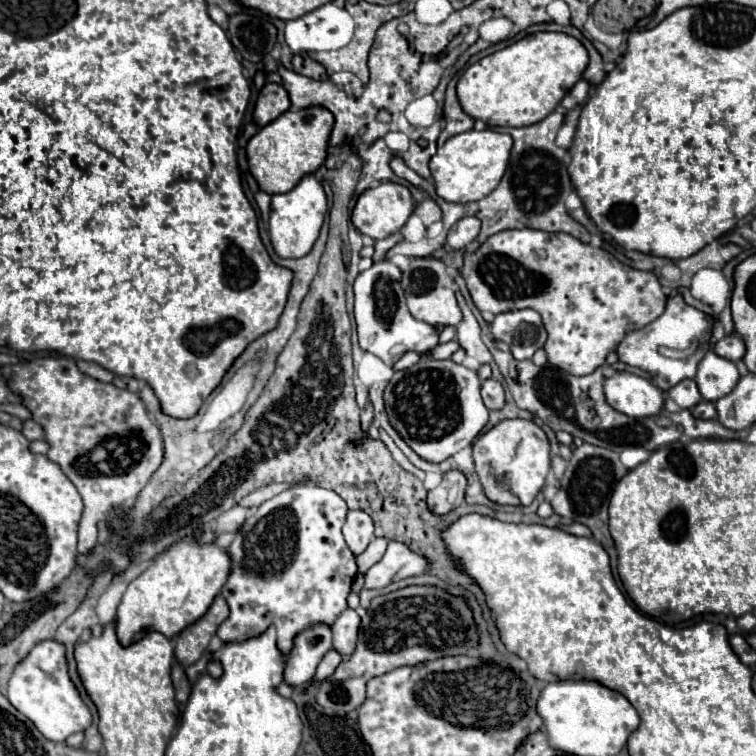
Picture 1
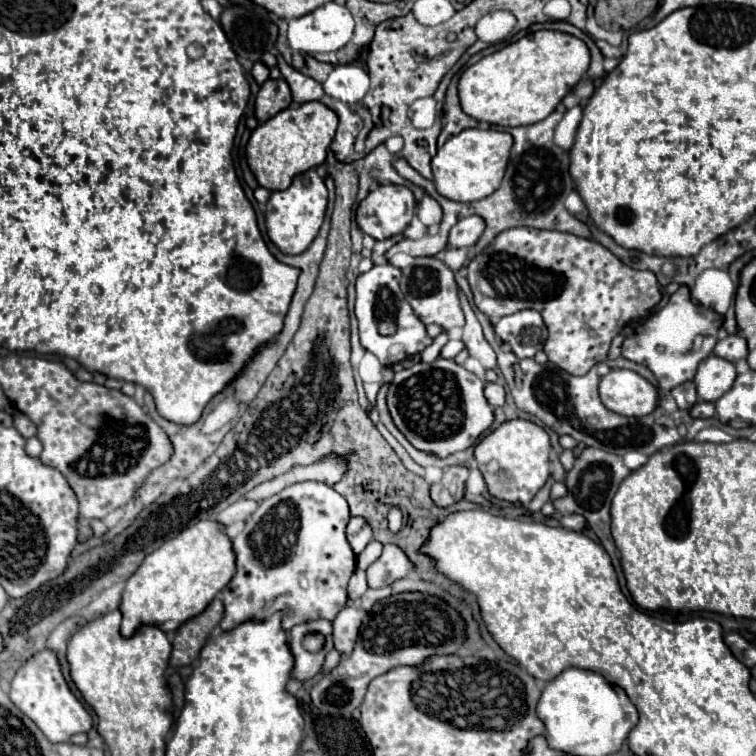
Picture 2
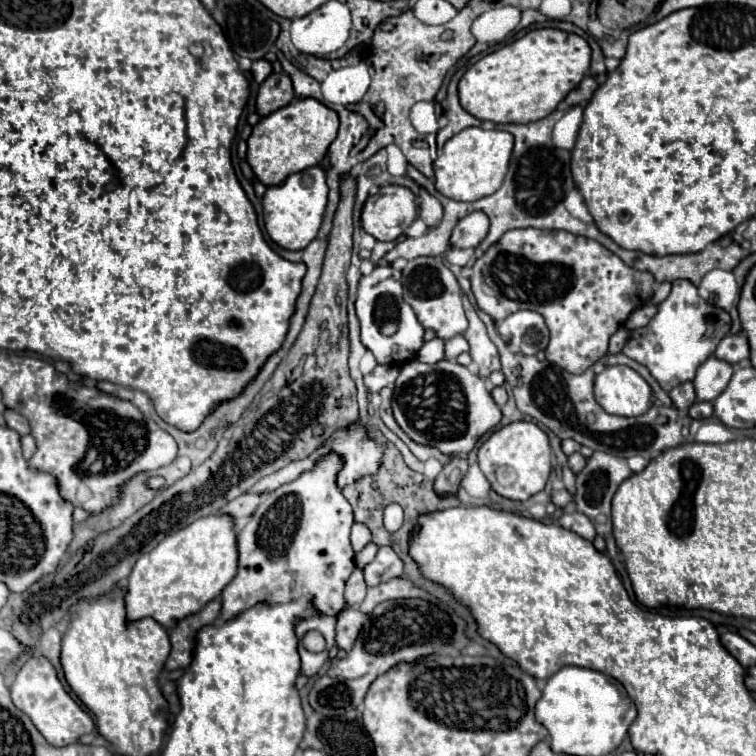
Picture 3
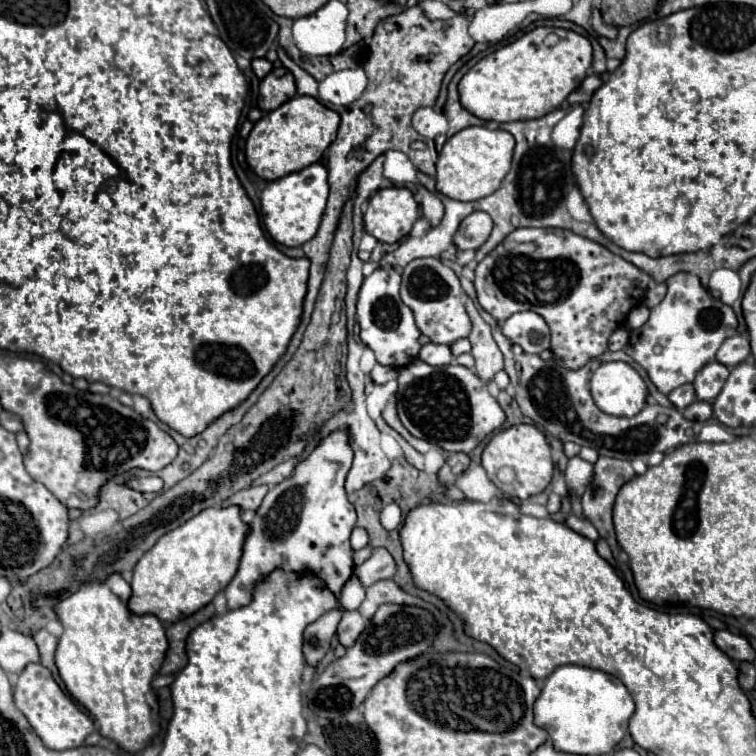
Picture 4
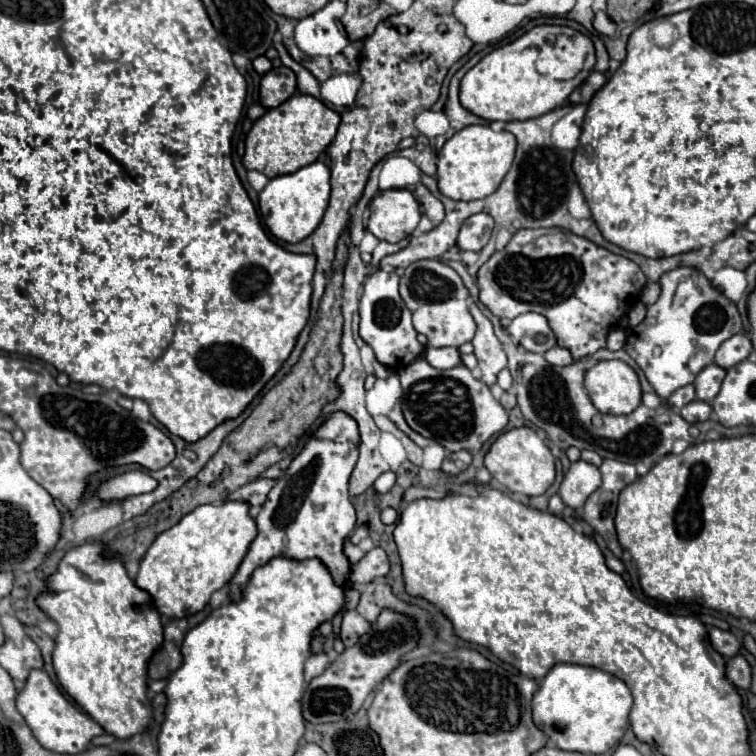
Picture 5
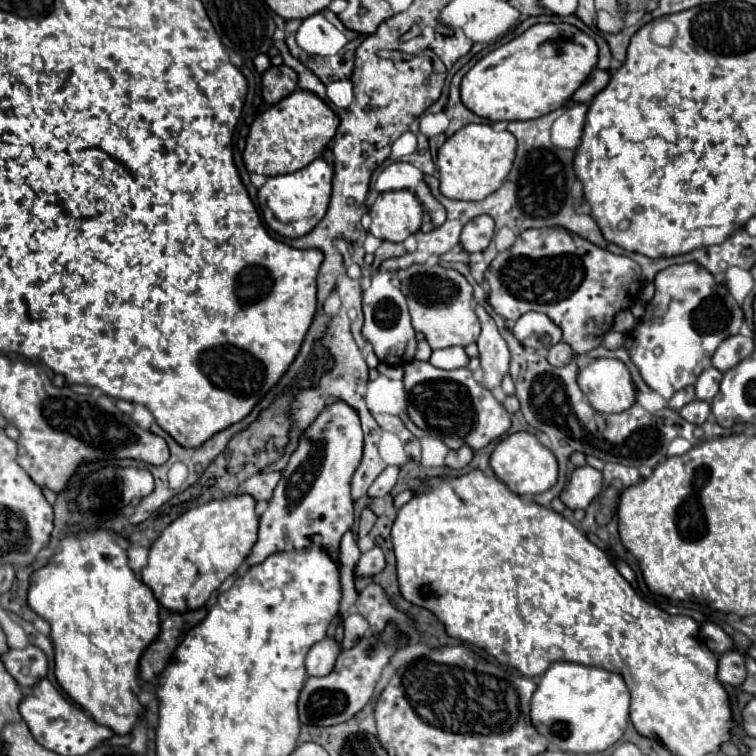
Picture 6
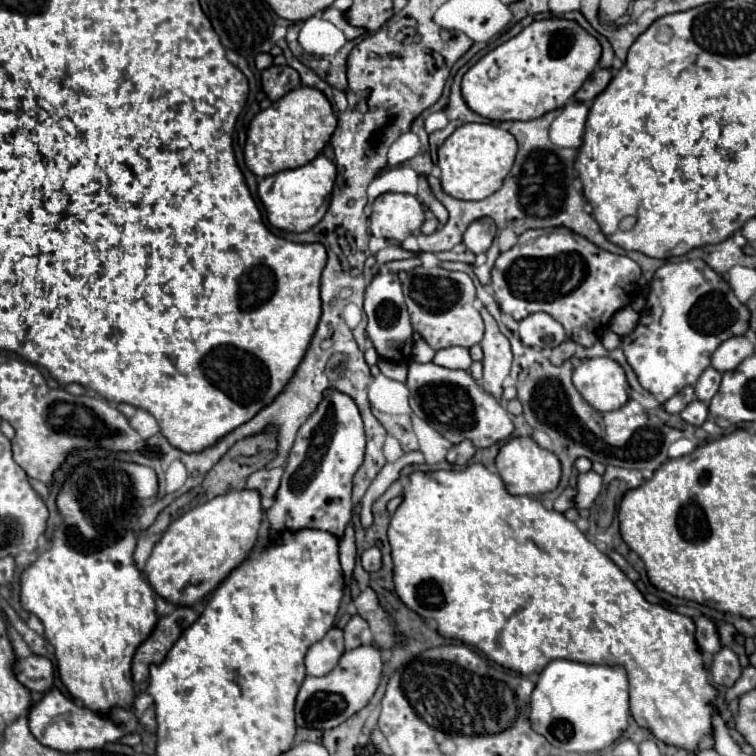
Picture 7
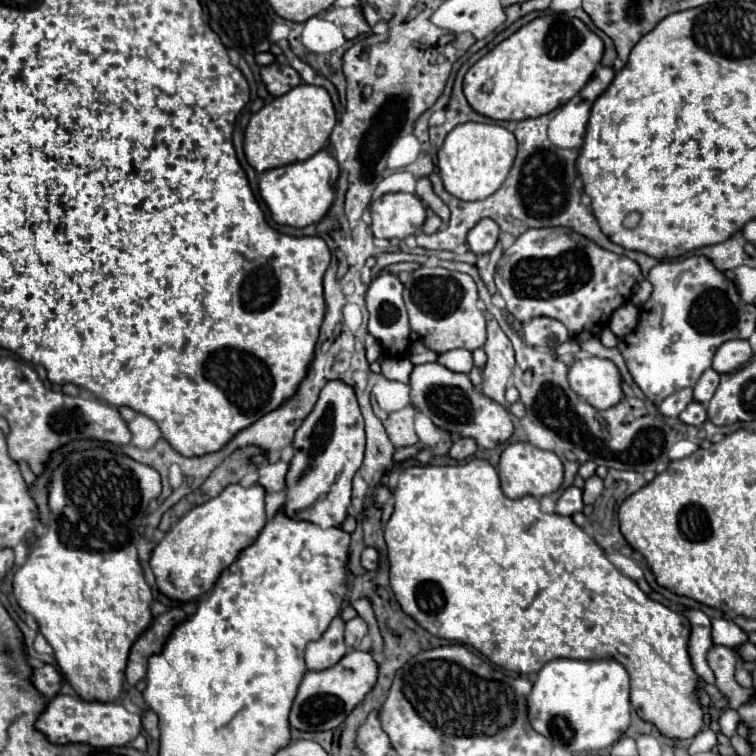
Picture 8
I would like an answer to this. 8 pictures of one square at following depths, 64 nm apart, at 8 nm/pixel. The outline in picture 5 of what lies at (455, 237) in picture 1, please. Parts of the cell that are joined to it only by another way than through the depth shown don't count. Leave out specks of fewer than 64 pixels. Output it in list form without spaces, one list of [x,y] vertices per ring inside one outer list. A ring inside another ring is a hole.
[[[478,212],[478,214],[470,216],[460,228],[458,242],[456,242],[458,248],[460,250],[474,250],[474,252],[482,250],[490,240],[492,228],[494,228],[494,220],[486,212]]]

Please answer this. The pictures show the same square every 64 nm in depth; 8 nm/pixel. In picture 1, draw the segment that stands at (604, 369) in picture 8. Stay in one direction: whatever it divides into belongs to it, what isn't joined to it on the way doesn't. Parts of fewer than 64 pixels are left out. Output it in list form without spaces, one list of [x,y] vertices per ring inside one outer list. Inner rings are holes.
[[[630,372],[606,378],[604,394],[614,410],[632,418],[656,416],[664,408],[664,392],[650,380]]]

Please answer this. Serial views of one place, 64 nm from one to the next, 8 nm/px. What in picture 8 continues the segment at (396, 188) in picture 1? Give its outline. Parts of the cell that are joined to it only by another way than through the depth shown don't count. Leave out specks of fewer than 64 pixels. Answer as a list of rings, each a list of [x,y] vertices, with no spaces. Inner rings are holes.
[[[404,192],[384,194],[382,198],[374,200],[370,214],[372,234],[386,240],[404,240],[406,236],[416,234],[426,220],[426,208],[420,198]]]

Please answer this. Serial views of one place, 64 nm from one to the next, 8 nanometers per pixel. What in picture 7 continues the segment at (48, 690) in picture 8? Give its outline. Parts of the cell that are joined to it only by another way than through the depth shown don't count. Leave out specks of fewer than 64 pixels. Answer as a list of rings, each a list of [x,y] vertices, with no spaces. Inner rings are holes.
[[[30,654],[26,658],[16,658],[12,668],[18,682],[24,684],[34,694],[44,694],[52,686],[54,670],[52,670],[52,662],[46,656]]]

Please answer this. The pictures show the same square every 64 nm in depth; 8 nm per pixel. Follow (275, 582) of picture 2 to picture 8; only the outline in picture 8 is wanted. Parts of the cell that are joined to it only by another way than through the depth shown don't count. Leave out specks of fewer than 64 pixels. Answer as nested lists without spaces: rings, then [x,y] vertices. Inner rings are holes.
[[[332,380],[322,392],[310,416],[296,430],[294,458],[286,474],[286,500],[280,512],[292,520],[312,520],[322,528],[342,528],[348,508],[352,478],[364,458],[364,420],[354,390],[344,382]]]

